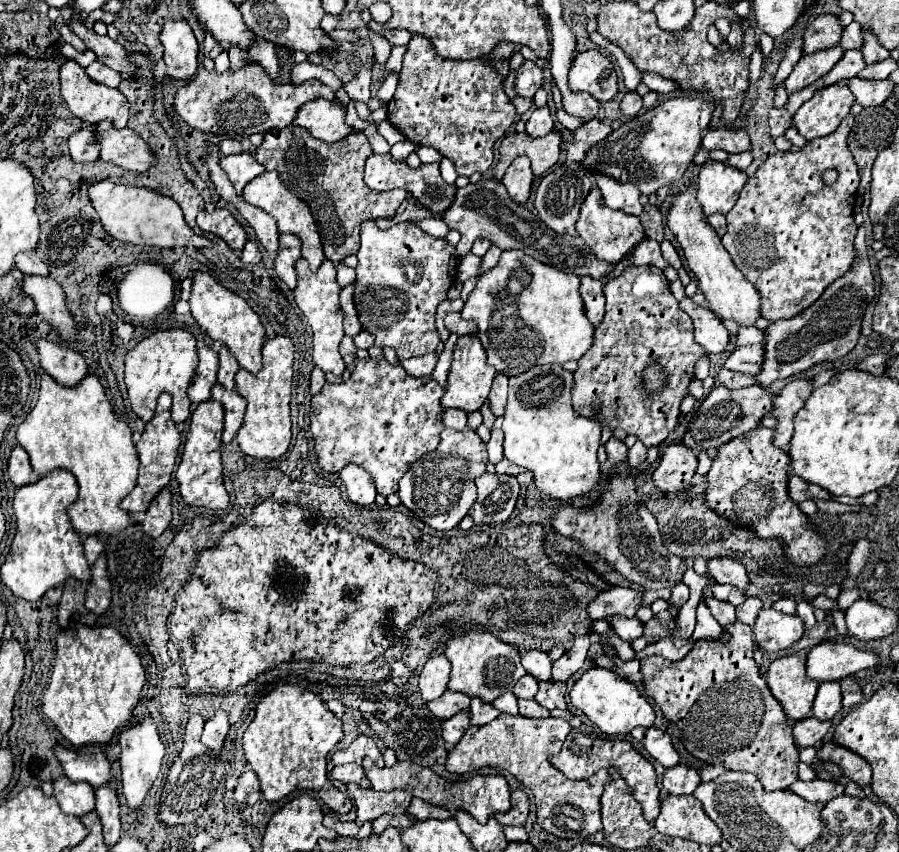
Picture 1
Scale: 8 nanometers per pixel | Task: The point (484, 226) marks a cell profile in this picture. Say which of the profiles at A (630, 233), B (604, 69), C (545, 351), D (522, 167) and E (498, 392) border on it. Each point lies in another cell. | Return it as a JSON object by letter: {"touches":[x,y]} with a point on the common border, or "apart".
{"A":{"touches":[594,252]},"B":"apart","C":{"touches":[541,261]},"D":{"touches":[510,195]},"E":"apart"}

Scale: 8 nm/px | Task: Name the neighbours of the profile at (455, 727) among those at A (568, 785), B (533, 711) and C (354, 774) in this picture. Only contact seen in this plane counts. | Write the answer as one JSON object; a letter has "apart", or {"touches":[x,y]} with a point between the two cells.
{"A":{"touches":[460,738]},"B":"apart","C":"apart"}

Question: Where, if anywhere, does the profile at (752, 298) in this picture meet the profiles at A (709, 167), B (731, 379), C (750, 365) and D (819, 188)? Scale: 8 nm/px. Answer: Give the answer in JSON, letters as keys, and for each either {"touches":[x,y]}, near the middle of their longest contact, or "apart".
{"A":{"touches":[698,202]},"B":"apart","C":"apart","D":{"touches":[743,275]}}

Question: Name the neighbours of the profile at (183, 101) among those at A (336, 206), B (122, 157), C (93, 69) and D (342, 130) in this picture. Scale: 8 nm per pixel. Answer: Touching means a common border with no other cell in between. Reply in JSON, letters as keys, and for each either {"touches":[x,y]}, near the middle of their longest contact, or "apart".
{"A":{"touches":[278,128]},"B":"apart","C":"apart","D":{"touches":[309,101]}}

